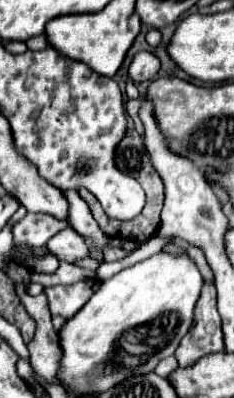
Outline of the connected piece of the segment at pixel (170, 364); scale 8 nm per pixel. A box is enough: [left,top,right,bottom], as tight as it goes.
[155,356,177,378]

